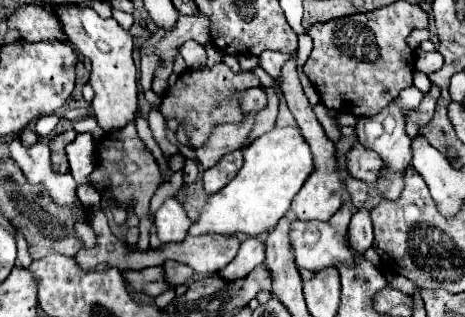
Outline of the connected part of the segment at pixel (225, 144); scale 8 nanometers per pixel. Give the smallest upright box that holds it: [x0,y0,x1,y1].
[196,112,256,170]

